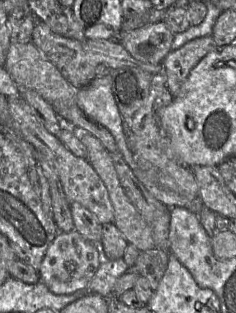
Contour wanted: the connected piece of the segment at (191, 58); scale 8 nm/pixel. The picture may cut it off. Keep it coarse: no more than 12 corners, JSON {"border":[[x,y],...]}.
{"border":[[211,35],[193,39],[163,60],[176,97],[191,71],[219,47]]}

